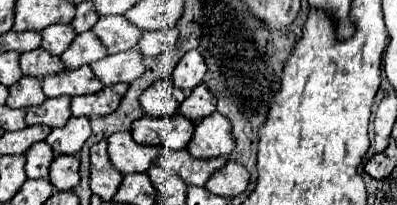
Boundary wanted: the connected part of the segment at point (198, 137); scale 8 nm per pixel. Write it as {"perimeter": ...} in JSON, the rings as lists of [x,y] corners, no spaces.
{"perimeter":[[[213,112],[211,116],[203,118],[195,124],[193,138],[187,146],[193,158],[217,158],[217,156],[231,156],[235,148],[235,138],[231,134],[231,122]]]}

